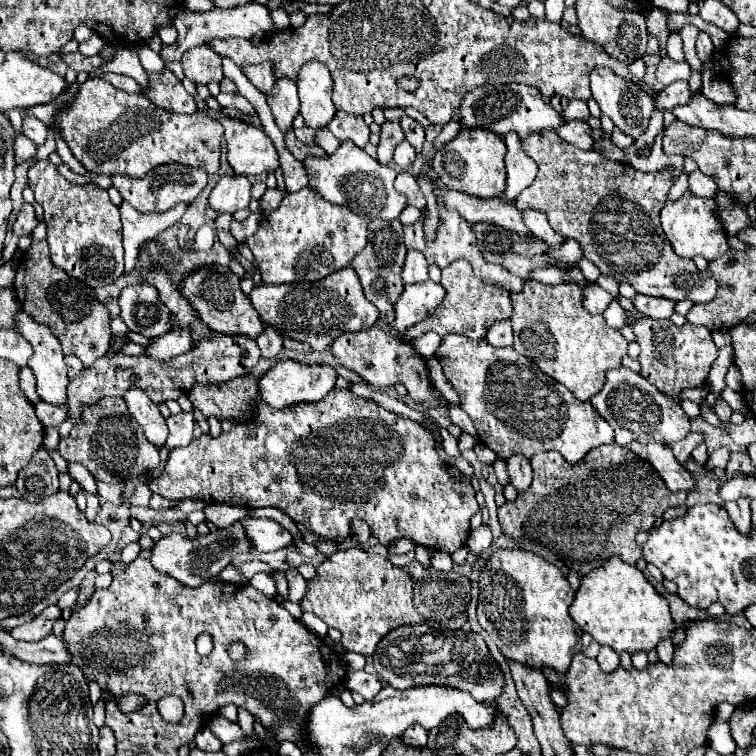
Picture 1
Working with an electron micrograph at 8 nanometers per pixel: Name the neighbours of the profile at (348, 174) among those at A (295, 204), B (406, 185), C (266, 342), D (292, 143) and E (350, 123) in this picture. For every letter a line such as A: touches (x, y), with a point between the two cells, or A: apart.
A: touches (338, 204)
B: touches (399, 191)
C: apart
D: touches (316, 157)
E: touches (352, 142)

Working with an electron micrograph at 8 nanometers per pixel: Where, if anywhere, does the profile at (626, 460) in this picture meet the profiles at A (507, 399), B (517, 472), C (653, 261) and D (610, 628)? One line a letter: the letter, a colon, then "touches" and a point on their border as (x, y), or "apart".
A: touches (566, 459)
B: touches (531, 477)
C: apart
D: touches (607, 559)

